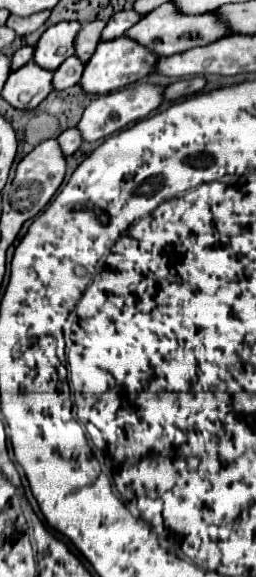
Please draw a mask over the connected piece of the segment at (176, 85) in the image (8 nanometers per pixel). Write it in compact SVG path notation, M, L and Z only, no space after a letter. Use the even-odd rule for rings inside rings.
M189 78L189 80L179 80L179 82L173 82L165 88L165 100L177 100L181 96L191 96L195 92L199 92L201 88L205 86L205 80L203 78Z

